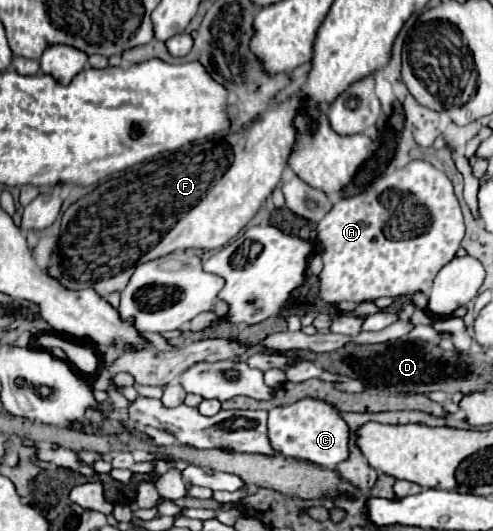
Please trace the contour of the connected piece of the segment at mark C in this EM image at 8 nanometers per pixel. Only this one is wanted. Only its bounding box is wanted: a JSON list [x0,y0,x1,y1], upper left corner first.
[268,399,350,469]

